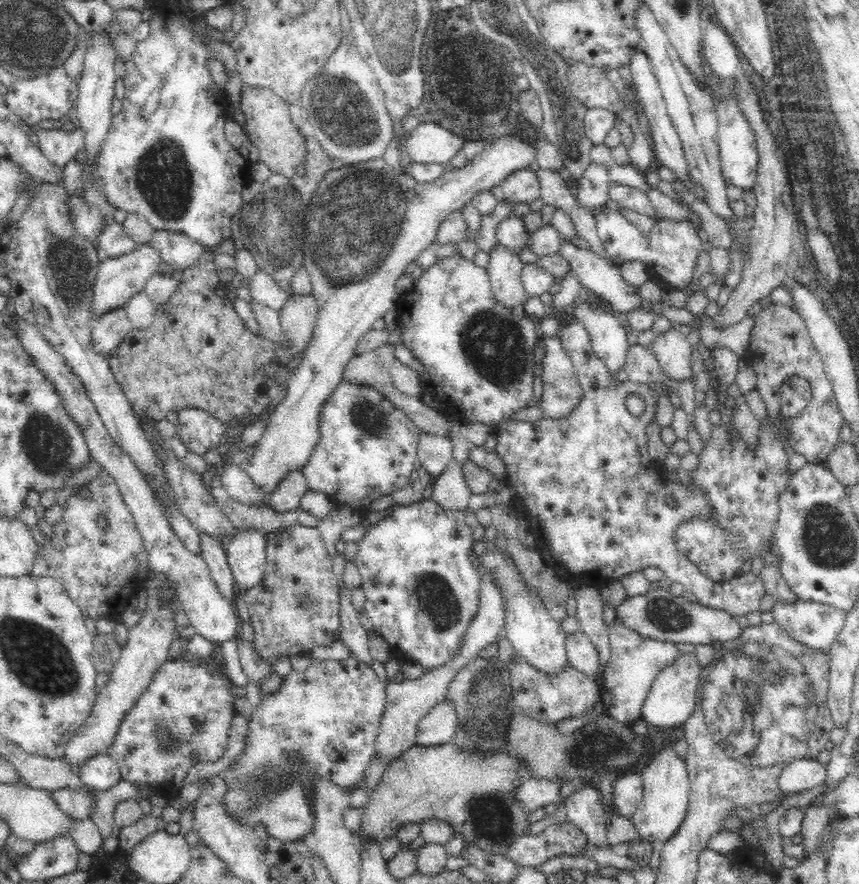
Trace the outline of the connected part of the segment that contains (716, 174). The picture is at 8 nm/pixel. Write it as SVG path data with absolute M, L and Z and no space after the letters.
M644 6L637 12L637 24L642 31L642 47L647 52L646 56L652 66L656 81L665 102L665 107L671 118L674 128L677 130L682 150L687 162L689 175L696 185L704 190L704 202L708 208L728 226L728 232L732 236L731 250L738 253L738 259L742 263L742 271L745 264L751 259L751 234L749 230L741 228L742 221L730 208L730 199L727 195L729 187L720 172L719 146L717 135L717 107L716 101L708 90L704 90L702 84L690 72L684 64L680 54L674 49L673 44L666 36L664 29L656 22L656 17Z

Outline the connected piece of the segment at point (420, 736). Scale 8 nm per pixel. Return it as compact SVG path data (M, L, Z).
M446 701L433 706L416 724L414 745L421 747L440 746L450 743L454 734L456 715Z

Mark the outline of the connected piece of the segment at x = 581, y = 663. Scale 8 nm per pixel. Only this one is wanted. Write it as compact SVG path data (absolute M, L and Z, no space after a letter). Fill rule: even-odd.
M581 630L567 634L564 642L566 660L576 670L593 676L596 670L596 649L590 645L590 639Z

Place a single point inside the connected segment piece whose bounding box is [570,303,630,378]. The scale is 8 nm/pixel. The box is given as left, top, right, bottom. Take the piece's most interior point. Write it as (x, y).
(608, 337)

